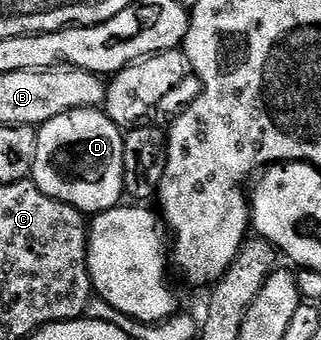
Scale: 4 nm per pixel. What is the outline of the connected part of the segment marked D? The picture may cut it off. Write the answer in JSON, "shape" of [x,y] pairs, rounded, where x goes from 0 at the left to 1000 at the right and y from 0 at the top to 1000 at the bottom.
{"shape":[[[277,315],[162,344],[115,376],[118,424],[100,532],[150,579],[199,591],[259,626],[302,626],[371,606],[386,565],[386,385],[333,344],[327,324]]]}

